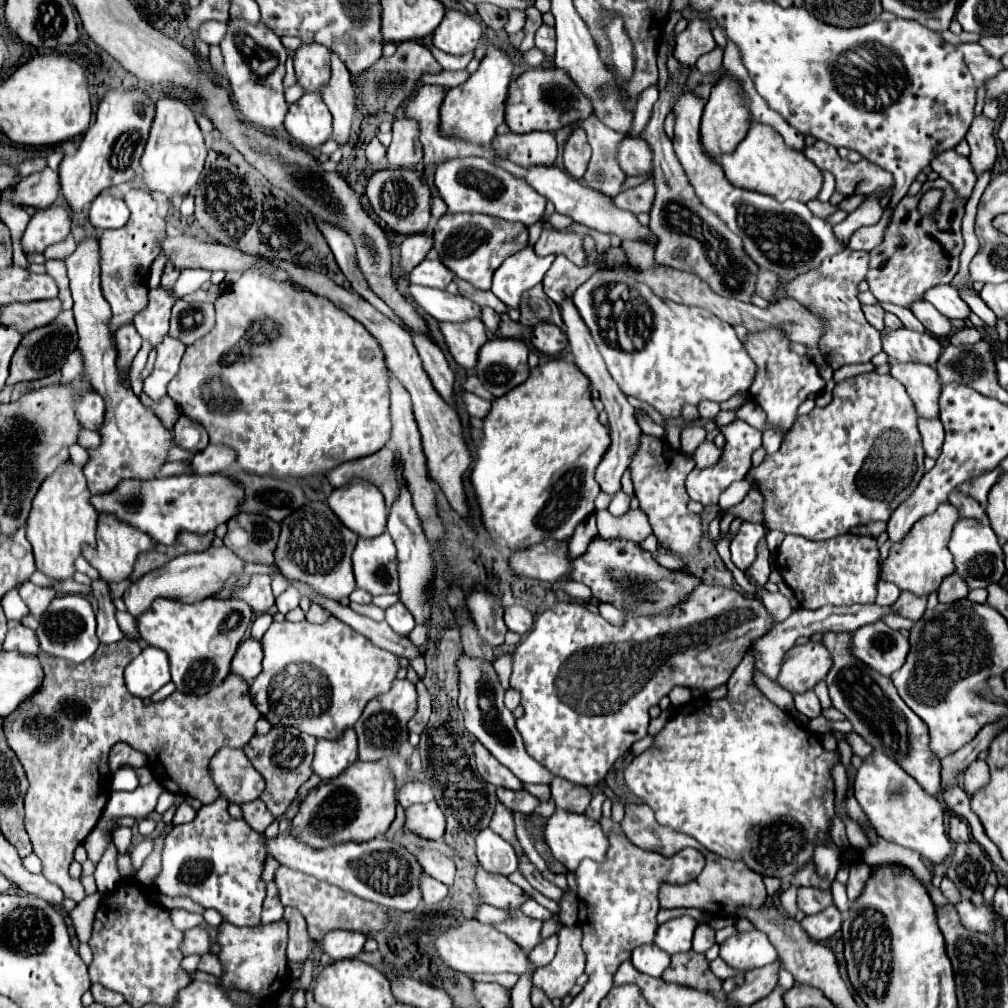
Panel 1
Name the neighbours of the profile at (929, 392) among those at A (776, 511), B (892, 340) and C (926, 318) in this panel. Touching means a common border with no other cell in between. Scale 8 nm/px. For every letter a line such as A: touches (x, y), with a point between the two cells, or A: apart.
A: touches (906, 392)
B: touches (912, 360)
C: apart

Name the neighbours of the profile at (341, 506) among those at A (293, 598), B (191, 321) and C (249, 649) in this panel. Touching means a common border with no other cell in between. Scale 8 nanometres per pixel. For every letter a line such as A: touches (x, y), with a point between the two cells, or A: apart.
A: apart
B: apart
C: apart

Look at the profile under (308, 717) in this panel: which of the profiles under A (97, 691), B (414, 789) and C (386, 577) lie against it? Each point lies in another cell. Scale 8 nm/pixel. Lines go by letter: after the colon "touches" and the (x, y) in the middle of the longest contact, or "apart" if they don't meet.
A: touches (253, 702)
B: apart
C: apart

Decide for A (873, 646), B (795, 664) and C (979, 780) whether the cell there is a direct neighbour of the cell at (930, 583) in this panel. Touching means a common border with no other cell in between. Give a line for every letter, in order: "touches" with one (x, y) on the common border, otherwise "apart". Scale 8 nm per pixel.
A: apart
B: apart
C: apart

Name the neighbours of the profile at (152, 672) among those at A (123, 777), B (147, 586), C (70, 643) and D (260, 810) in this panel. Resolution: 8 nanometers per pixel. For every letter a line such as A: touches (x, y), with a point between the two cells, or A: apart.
A: apart
B: apart
C: apart
D: apart

